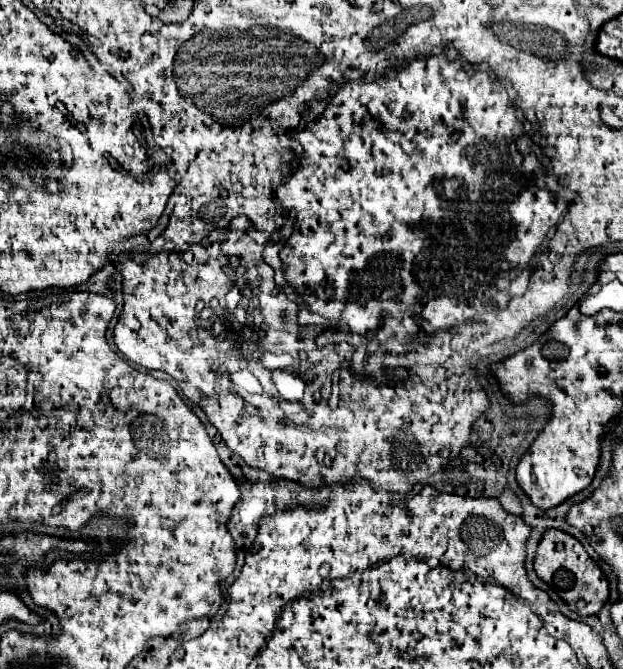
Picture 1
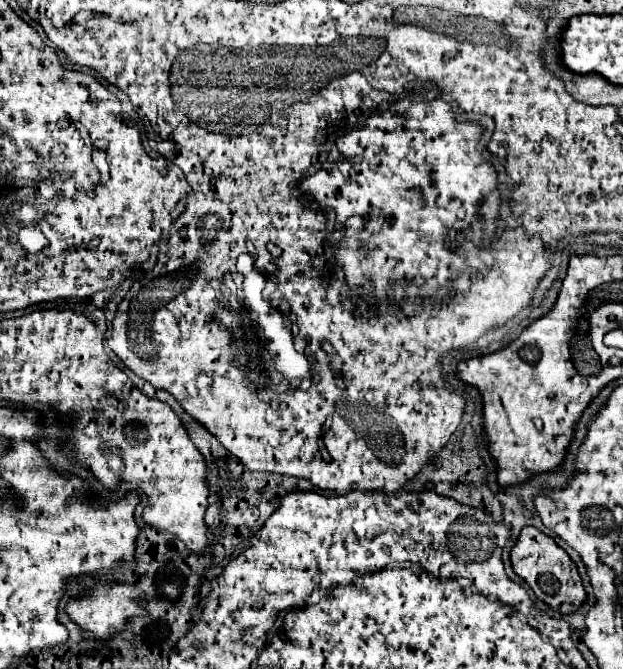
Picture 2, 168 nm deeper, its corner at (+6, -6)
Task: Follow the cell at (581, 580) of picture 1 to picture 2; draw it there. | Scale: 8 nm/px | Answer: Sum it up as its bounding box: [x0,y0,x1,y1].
[511,527,587,615]

